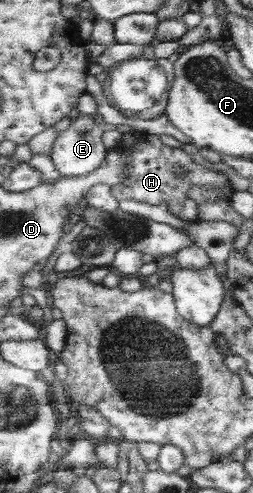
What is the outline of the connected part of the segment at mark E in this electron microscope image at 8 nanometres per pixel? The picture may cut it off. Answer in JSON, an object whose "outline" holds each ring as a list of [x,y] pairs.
{"outline":[[[79,115],[68,128],[60,131],[53,144],[52,161],[56,169],[65,177],[83,177],[97,171],[105,161],[107,147],[103,145],[103,128],[93,115]]]}

